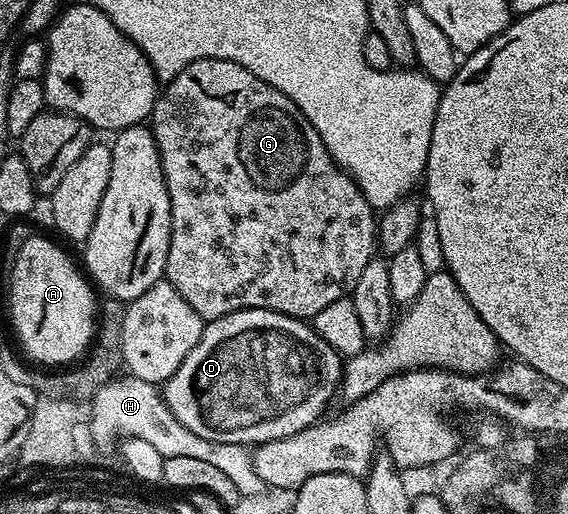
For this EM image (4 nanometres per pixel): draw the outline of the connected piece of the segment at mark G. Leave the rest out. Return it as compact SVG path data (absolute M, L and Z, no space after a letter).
M204 58L184 66L184 70L176 74L176 78L169 80L154 103L148 124L156 138L170 199L170 245L164 280L176 289L180 298L188 302L188 306L192 306L192 310L196 310L196 314L200 314L204 322L224 318L245 308L267 308L280 314L312 318L320 314L324 306L353 293L356 278L364 274L364 266L368 266L368 262L376 256L376 212L349 172L334 163L320 134L312 126L312 122L304 118L292 98L268 86L268 82L256 78L256 74L252 74L244 66L236 66L236 62Z

